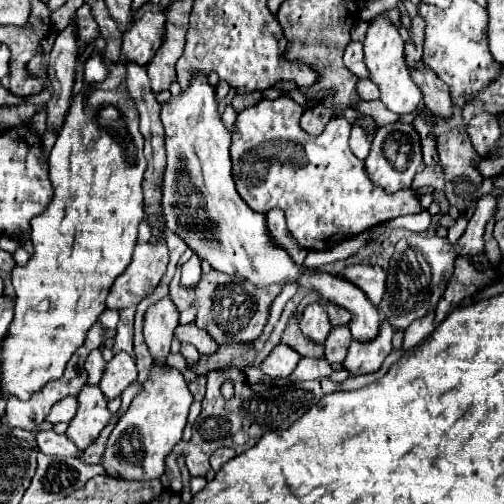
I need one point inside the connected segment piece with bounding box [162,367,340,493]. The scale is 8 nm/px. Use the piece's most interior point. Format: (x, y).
(239, 423)

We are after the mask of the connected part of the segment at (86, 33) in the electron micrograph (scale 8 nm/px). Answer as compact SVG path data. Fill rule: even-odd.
M84 3L78 11L76 11L76 25L78 25L78 37L86 43L92 43L96 37L100 37L100 29L92 17L90 5Z

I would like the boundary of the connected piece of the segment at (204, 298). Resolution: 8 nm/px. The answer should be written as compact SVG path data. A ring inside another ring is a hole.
M210 271L208 275L202 275L202 279L196 287L196 305L198 305L196 325L206 329L216 339L218 345L254 341L260 337L260 333L266 325L266 319L268 319L268 307L280 291L282 291L282 287L278 287L278 285L258 289L244 279L228 277L220 271Z

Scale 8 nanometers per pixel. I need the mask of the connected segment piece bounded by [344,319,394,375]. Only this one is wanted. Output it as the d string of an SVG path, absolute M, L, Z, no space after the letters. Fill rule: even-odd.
M384 319L378 335L372 341L354 339L350 343L344 367L350 369L354 375L378 371L386 355L392 351L392 333L394 333L392 325L388 325L388 319Z

